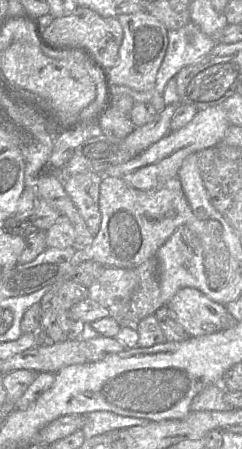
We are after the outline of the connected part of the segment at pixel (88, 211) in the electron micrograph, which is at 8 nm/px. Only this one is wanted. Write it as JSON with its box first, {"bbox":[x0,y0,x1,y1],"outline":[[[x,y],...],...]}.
{"bbox":[64,173,102,237],"outline":[[[80,173],[64,182],[64,188],[94,237],[100,228],[99,194],[102,177],[98,173]]]}

